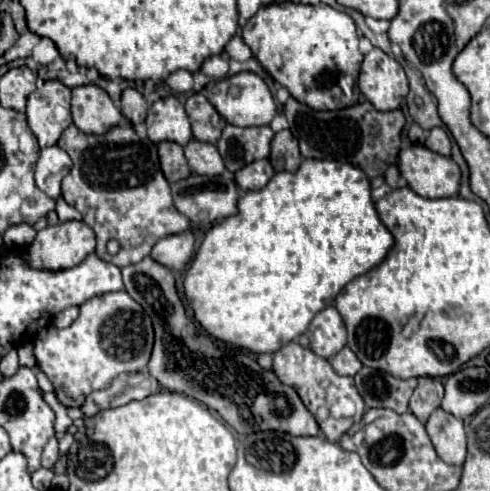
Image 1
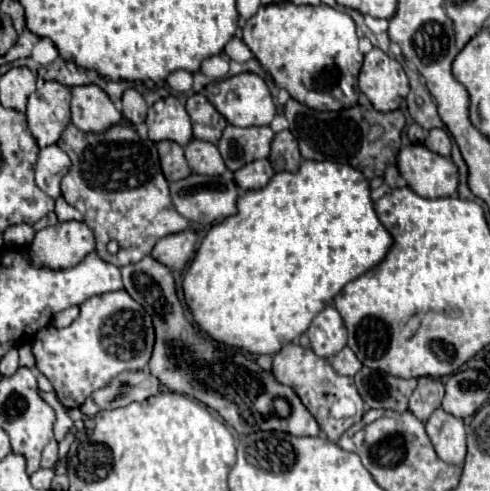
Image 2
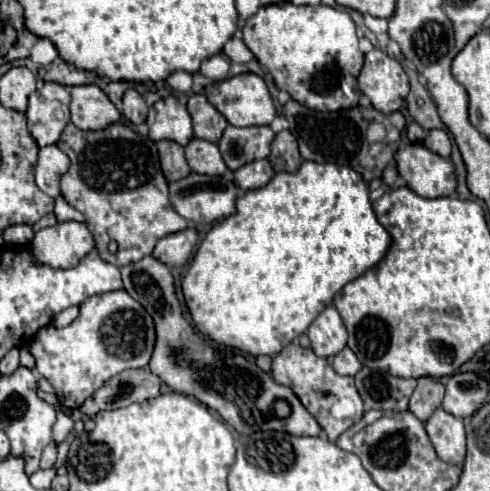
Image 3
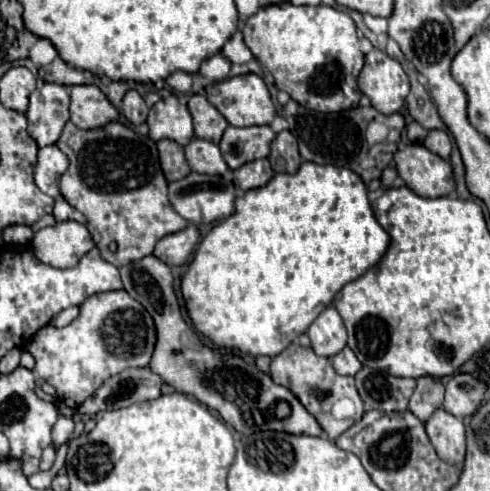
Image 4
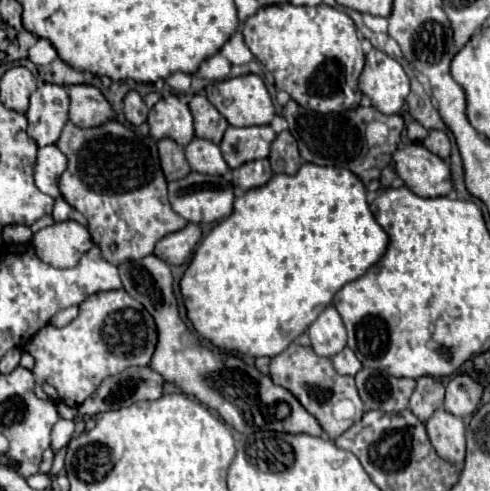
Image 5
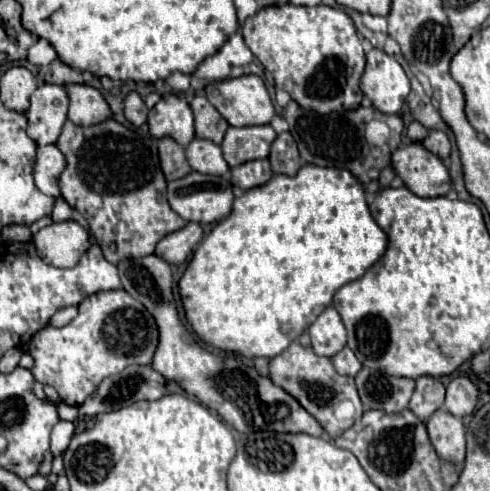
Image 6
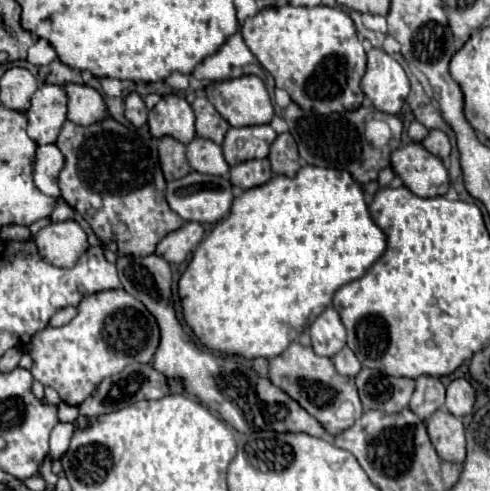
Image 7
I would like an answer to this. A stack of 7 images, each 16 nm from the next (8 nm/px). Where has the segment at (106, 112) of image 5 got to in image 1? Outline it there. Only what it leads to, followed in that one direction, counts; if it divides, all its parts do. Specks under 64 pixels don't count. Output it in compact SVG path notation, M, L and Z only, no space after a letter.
M96 84L78 86L72 90L72 116L74 124L84 134L104 134L108 128L122 122L120 110Z

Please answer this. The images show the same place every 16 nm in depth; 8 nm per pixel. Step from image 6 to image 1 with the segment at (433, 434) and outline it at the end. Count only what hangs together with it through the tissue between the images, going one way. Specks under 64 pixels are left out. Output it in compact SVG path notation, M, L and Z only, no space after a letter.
M436 408L428 422L426 422L426 432L436 448L436 454L448 462L462 466L466 458L466 432L464 432L464 422L442 408Z

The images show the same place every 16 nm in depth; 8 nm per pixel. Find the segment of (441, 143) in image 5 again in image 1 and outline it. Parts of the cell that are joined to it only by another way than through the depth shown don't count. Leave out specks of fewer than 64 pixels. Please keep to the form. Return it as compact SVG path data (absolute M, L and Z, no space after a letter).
M432 128L428 132L428 138L426 138L424 144L432 152L438 152L442 156L450 156L450 138L448 138L448 134L442 128Z

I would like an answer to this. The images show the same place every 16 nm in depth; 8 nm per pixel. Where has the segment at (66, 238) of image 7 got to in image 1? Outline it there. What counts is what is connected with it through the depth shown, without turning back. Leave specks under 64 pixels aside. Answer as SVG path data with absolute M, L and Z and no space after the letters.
M60 222L40 230L28 246L28 264L32 268L64 270L80 264L96 248L92 228L84 222Z

